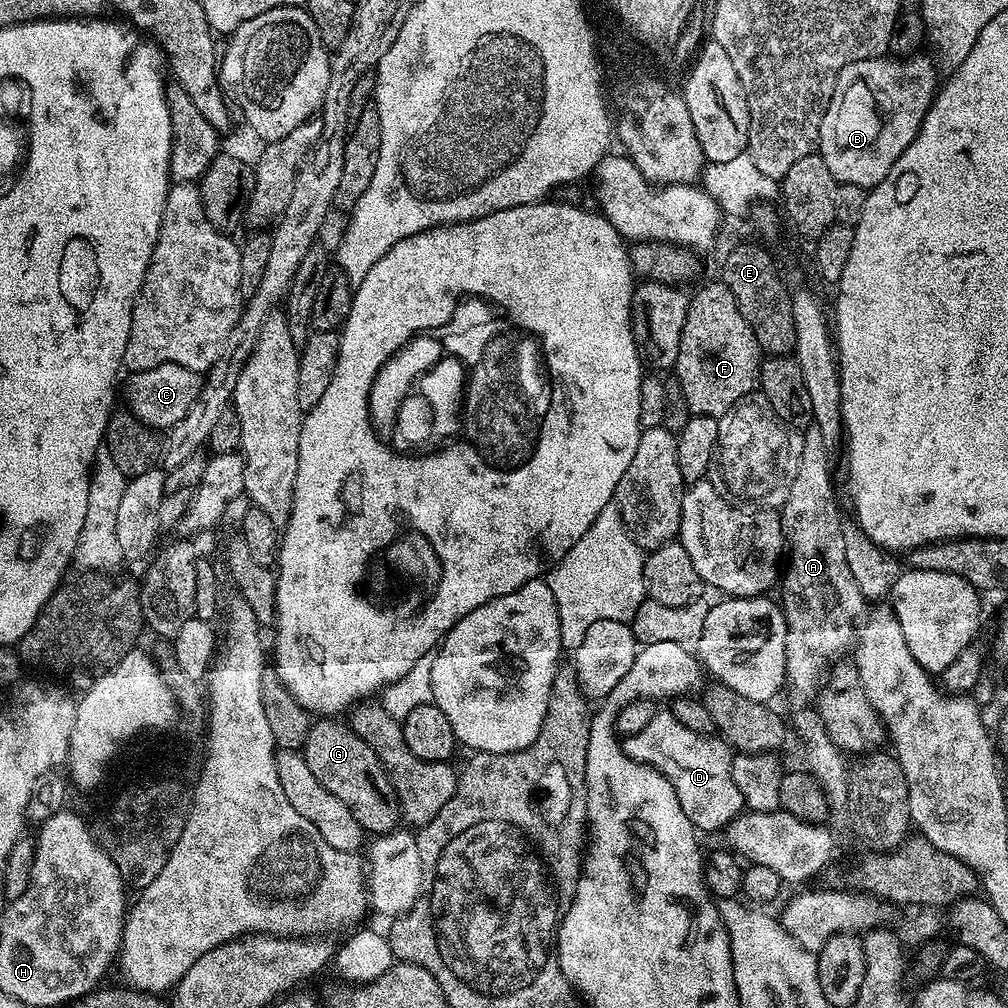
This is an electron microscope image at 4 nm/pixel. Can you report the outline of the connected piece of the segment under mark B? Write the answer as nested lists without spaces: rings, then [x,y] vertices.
[[[885,54],[854,62],[838,74],[830,106],[822,118],[818,145],[818,155],[826,162],[837,184],[871,190],[890,174],[890,166],[914,142],[938,91],[933,57],[924,55]]]

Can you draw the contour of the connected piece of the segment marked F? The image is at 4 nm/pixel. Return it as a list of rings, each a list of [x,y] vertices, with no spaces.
[[[715,282],[698,289],[696,296],[694,292],[688,302],[674,369],[689,413],[719,418],[723,412],[730,410],[730,406],[753,395],[760,383],[761,359],[758,339],[739,313],[738,305],[727,286]]]

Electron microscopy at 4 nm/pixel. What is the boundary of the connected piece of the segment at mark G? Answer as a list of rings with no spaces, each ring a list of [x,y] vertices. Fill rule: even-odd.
[[[320,718],[309,723],[308,733],[304,739],[302,755],[306,766],[310,766],[310,774],[322,782],[322,786],[346,809],[347,815],[368,834],[383,834],[391,832],[401,823],[400,803],[396,800],[396,792],[392,789],[390,778],[374,750],[361,736],[354,734],[351,723],[340,721],[340,718]]]

